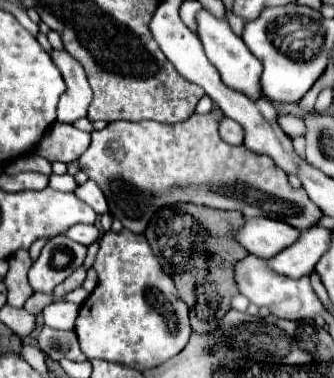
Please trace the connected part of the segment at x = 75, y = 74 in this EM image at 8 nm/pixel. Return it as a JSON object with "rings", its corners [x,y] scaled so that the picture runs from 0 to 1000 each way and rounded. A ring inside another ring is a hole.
{"rings":[[[159,138],[153,143],[165,175],[183,185],[201,238],[177,259],[171,280],[171,317],[189,328],[219,328],[225,317],[260,307],[260,286],[278,259],[278,238],[254,206],[254,185],[237,164],[207,148],[201,138]]]}

